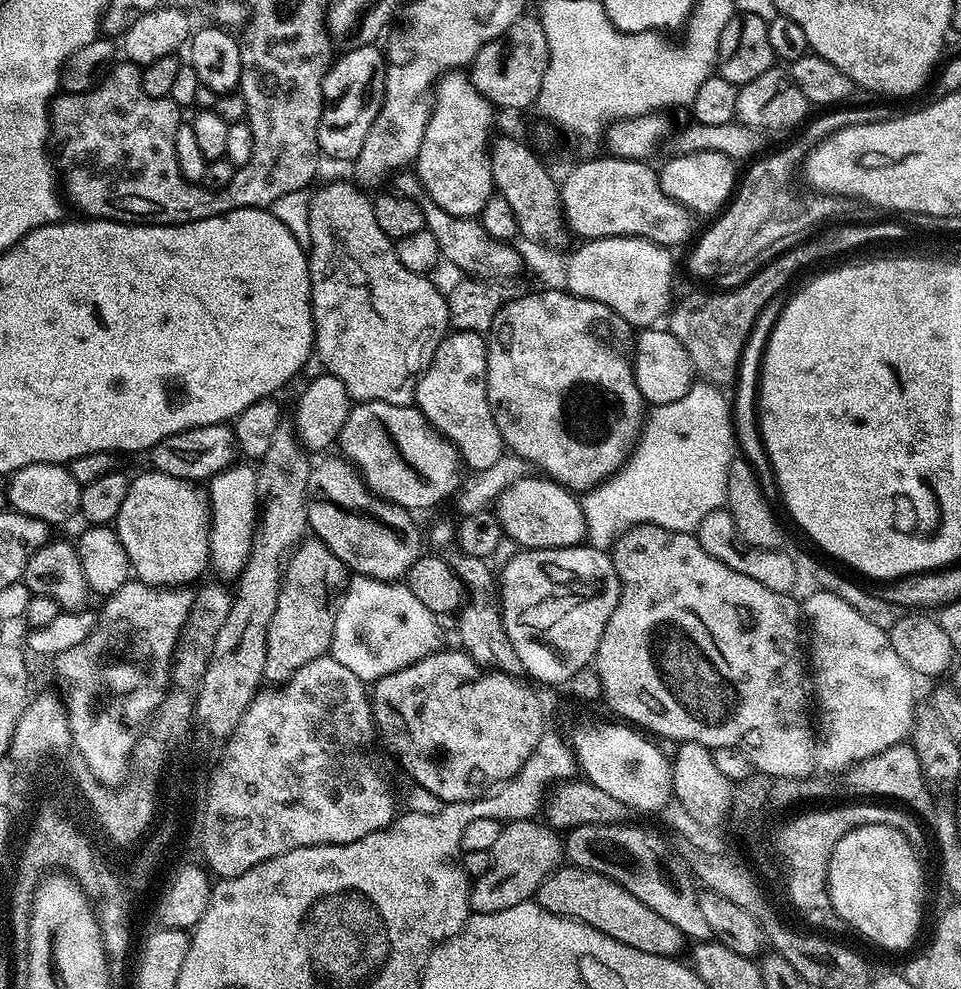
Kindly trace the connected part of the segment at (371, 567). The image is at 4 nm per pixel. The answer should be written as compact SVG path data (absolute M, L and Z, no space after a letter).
M339 459L324 460L309 471L308 527L355 575L399 581L422 554L413 513L377 496L347 459Z

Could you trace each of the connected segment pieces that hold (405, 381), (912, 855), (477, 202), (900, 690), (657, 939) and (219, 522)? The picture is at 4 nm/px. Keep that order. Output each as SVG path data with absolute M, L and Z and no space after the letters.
M330 184L312 196L308 273L312 287L314 352L325 363L325 373L346 386L353 401L411 405L416 387L434 358L434 350L449 335L448 301L427 275L406 270L398 262L396 245L375 221L372 200L357 185Z
M863 825L838 842L828 874L828 897L841 921L884 948L908 948L924 912L922 860L899 828Z
M449 70L436 80L434 99L430 104L428 125L424 127L422 146L414 161L414 169L420 175L420 184L425 188L427 199L434 201L442 210L455 216L479 217L486 198L494 195L492 164L489 156L494 106L474 86L471 75L464 70Z
M819 590L808 601L803 601L802 612L805 617L808 616L812 619L812 652L810 648L810 672L816 675L816 684L814 680L814 700L820 703L820 712L818 708L818 720L824 723L824 736L822 732L822 743L818 748L818 764L822 769L825 768L828 772L836 772L841 770L847 770L852 767L853 764L866 759L866 757L873 756L874 754L881 752L882 750L907 741L910 736L910 731L914 723L914 707L912 703L915 702L916 696L912 693L912 680L914 681L914 674L906 666L906 662L902 662L902 658L898 658L897 652L894 650L894 646L890 642L887 631L878 629L873 623L868 622L863 618L862 614L840 597L836 597L833 592L827 590Z
M562 866L555 870L539 888L536 902L550 913L580 920L608 937L646 954L673 959L679 957L680 952L688 946L688 939L678 926L667 921L662 914L655 913L644 902L639 902L638 898L612 879L585 868Z
M240 462L212 477L206 488L212 505L212 532L208 536L210 568L213 573L216 571L216 576L224 582L239 581L247 565L248 556L252 553L252 539L258 523L256 473L255 467L247 468Z

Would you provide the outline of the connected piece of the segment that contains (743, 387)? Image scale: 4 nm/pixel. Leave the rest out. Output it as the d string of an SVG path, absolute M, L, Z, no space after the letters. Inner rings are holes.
M787 291L774 294L770 302L758 314L756 324L752 327L752 333L748 335L748 343L744 346L744 357L740 359L740 371L738 373L738 383L736 388L736 400L734 396L734 431L739 451L743 459L752 465L756 472L756 477L760 483L760 489L764 491L765 496L772 498L777 495L776 475L772 469L772 463L768 461L768 453L764 450L764 438L760 434L758 423L758 377L762 367L762 357L764 349L768 347L768 338L772 334L773 328L779 322L785 306L790 299ZM740 384L740 385L739 385ZM744 451L744 452L743 452Z

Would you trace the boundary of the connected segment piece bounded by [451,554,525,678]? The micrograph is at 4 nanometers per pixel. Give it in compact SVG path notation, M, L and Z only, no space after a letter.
M457 554L451 564L452 573L460 580L463 595L466 597L455 617L456 632L460 635L459 647L469 654L475 653L475 648L480 648L485 665L491 666L497 673L505 676L520 678L525 675L524 667L504 629L504 617L500 615L498 580L494 572L488 569L488 564L487 559L463 554Z

